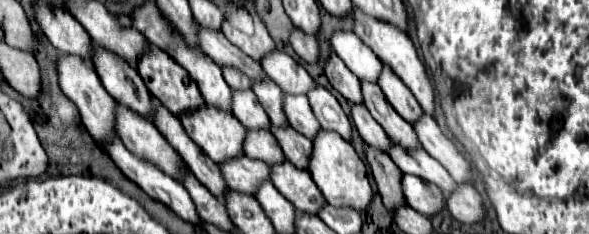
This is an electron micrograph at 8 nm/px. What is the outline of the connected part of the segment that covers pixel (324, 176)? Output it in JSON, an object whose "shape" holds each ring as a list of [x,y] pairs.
{"shape":[[[321,130],[317,134],[317,138],[313,140],[313,154],[311,154],[309,172],[311,172],[313,182],[323,192],[325,200],[331,206],[353,208],[357,212],[369,208],[369,202],[373,200],[373,188],[369,184],[367,166],[361,160],[361,156],[355,152],[355,148],[349,142],[345,142],[339,134],[327,132],[327,130]]]}

